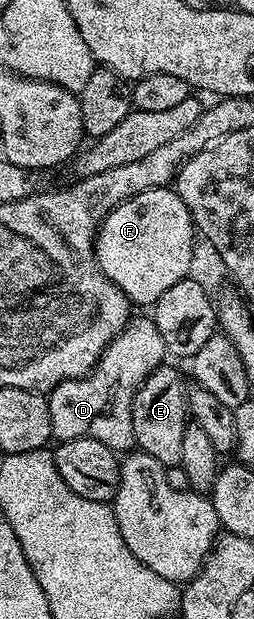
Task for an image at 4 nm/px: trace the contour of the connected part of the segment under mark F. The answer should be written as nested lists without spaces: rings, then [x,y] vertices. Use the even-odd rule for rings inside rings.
[[[173,188],[149,189],[143,193],[137,193],[127,201],[121,201],[112,212],[107,215],[98,226],[98,232],[94,238],[94,260],[97,261],[100,271],[135,306],[146,305],[153,307],[172,287],[172,283],[180,283],[191,272],[190,260],[194,257],[194,237],[196,230],[194,221],[190,218],[188,207],[180,199],[180,195]]]

